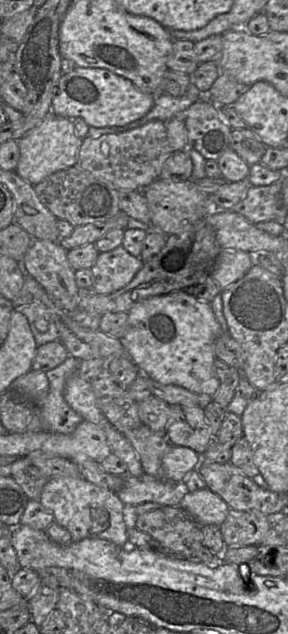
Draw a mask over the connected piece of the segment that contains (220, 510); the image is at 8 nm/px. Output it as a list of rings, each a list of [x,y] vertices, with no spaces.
[[[209,488],[188,492],[181,501],[180,507],[185,510],[199,525],[220,526],[227,517],[230,507]]]

